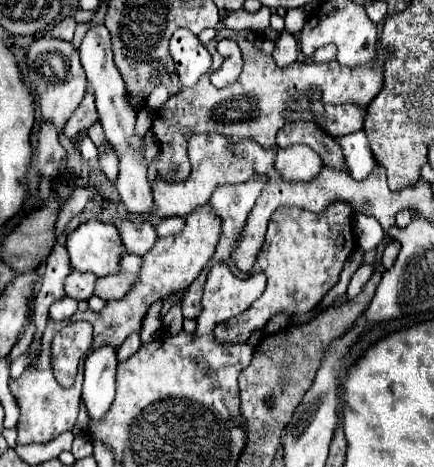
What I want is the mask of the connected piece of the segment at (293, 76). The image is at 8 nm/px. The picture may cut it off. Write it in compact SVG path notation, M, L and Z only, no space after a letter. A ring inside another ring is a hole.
M221 29L217 31L217 35L211 40L211 43L207 45L207 49L211 53L212 58L219 58L221 64L222 56L217 52L216 46L218 42L224 38L233 39L241 53L243 53L243 71L241 71L241 77L235 81L235 85L227 85L223 89L217 89L213 87L209 81L209 75L203 75L201 81L197 85L191 87L191 91L179 91L175 95L169 97L169 101L161 107L159 115L155 117L153 121L153 127L151 131L155 133L155 137L159 139L161 143L161 159L159 159L159 171L161 175L163 173L173 173L177 179L175 181L183 181L187 175L189 175L189 159L187 159L187 133L221 133L221 135L227 135L227 137L233 137L233 139L241 139L241 137L251 137L255 139L259 145L271 149L275 145L275 133L285 125L285 111L309 111L311 105L309 105L309 99L307 97L301 97L297 101L297 105L293 107L287 107L287 99L289 97L297 97L299 93L311 93L313 89L319 89L321 91L321 103L323 105L337 105L337 103L351 103L351 105L357 105L357 107L367 107L371 103L371 99L381 91L383 87L383 65L385 61L389 59L391 55L391 49L379 49L377 51L377 57L371 65L361 65L361 67L343 67L339 65L335 59L333 61L327 61L327 63L295 63L291 65L289 69L279 69L273 61L271 55L265 55L261 51L261 43L263 43L263 35L259 33L253 33L253 31L231 31L231 29Z

